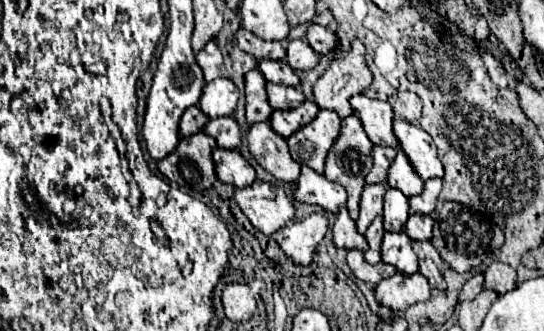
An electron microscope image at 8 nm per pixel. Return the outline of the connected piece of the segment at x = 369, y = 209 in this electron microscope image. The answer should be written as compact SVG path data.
M366 184L360 198L360 216L356 220L356 228L360 234L366 232L370 222L382 214L382 198L384 198L384 184Z

